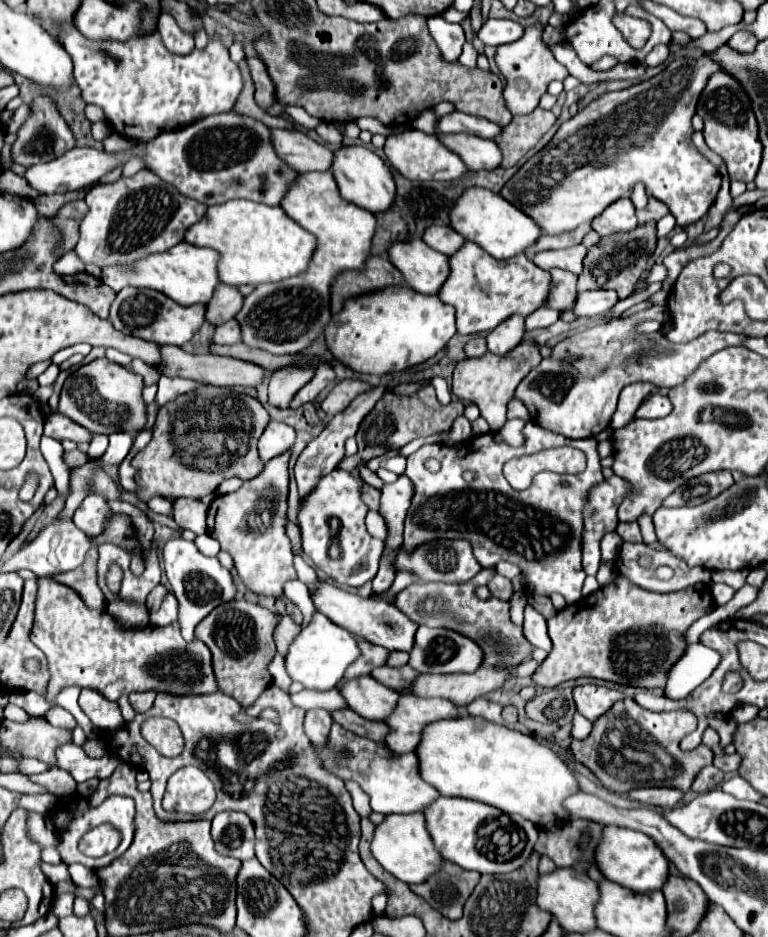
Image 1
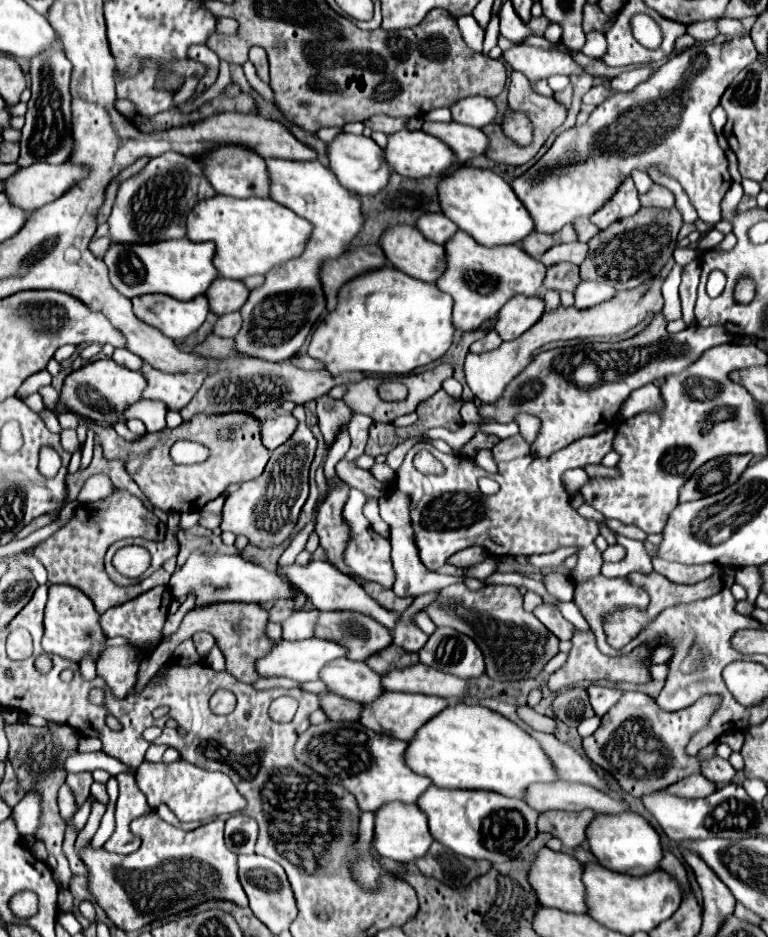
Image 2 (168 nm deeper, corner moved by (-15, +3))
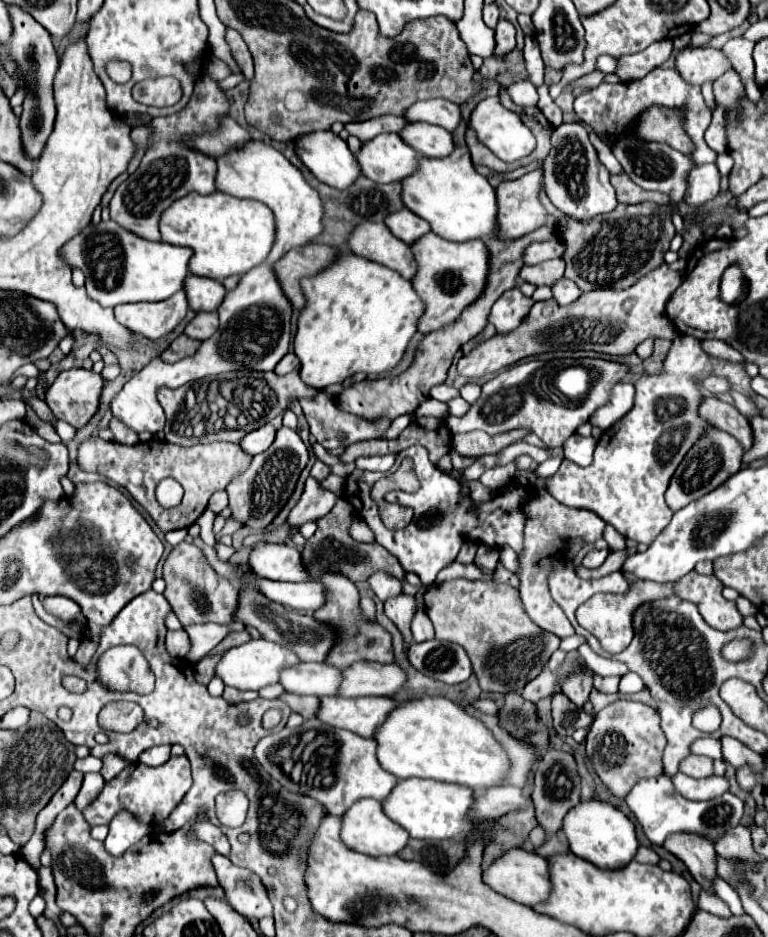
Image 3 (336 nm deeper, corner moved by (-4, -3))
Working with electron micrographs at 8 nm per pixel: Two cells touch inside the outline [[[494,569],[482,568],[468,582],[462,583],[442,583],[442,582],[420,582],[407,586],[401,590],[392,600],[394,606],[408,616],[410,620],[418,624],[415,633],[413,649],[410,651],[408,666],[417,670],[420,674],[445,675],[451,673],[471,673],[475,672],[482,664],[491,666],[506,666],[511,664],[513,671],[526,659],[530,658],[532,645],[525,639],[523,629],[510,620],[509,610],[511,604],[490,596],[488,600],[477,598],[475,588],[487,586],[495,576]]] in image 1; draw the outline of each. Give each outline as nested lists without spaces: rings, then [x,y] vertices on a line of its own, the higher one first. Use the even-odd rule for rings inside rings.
[[[482,568],[468,582],[442,583],[420,582],[407,586],[392,600],[394,606],[418,625],[433,628],[447,628],[459,631],[480,643],[484,651],[482,664],[491,666],[506,666],[511,664],[513,671],[526,659],[530,658],[532,645],[525,639],[523,629],[510,620],[511,604],[490,596],[488,600],[477,598],[475,588],[487,586],[495,576],[494,569]]]
[[[418,625],[414,646],[410,651],[408,666],[411,666],[420,674],[445,675],[475,672],[483,661],[484,651],[480,643],[475,642],[474,639],[453,629]]]

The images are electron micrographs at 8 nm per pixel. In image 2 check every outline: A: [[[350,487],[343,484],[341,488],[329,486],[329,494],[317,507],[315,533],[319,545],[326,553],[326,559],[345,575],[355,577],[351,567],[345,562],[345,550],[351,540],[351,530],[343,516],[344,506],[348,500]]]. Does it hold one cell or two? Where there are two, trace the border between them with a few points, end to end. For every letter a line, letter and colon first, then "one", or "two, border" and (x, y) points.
A: one

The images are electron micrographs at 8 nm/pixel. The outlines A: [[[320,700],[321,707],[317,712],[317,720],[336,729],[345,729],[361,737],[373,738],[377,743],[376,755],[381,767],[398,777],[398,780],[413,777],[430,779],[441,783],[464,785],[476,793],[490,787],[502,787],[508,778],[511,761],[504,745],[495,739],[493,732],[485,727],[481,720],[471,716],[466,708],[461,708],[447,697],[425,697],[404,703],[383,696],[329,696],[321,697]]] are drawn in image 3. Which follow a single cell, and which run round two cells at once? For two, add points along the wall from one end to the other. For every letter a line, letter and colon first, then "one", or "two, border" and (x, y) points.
A: two, border (402, 703), (386, 717), (372, 737)

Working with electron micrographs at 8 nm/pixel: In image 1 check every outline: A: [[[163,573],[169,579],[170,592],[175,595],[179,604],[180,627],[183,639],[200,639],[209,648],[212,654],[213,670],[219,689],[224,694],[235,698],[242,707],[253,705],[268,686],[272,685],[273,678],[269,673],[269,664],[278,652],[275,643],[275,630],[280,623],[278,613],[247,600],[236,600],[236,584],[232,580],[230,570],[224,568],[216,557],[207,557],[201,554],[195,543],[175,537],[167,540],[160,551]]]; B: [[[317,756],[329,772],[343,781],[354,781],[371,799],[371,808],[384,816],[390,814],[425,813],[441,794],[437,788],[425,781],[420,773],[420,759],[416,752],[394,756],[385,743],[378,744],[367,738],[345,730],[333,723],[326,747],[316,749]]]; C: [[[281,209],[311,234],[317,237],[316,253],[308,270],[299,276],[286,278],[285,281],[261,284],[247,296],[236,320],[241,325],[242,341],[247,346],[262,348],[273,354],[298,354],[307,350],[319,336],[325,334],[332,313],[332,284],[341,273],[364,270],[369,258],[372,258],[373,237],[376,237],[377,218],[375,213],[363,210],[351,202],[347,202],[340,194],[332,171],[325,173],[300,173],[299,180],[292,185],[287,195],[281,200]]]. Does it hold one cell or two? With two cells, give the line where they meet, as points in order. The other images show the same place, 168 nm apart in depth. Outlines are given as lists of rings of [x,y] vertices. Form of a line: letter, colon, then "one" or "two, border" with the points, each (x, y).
A: two, border (234, 599), (217, 605), (195, 627), (193, 634), (196, 637)
B: one
C: one

